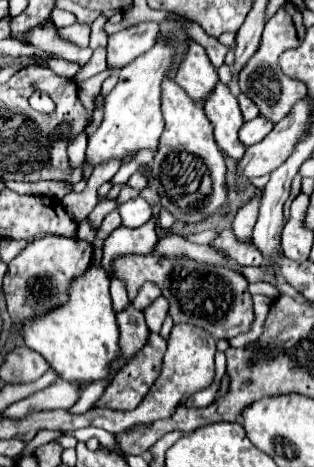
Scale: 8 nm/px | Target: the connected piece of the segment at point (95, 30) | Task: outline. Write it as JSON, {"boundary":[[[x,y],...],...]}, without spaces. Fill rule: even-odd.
{"boundary":[[[100,16],[92,22],[92,34],[90,34],[90,48],[98,48],[104,46],[108,40],[108,34],[104,32],[104,24],[106,24],[106,16]]]}

